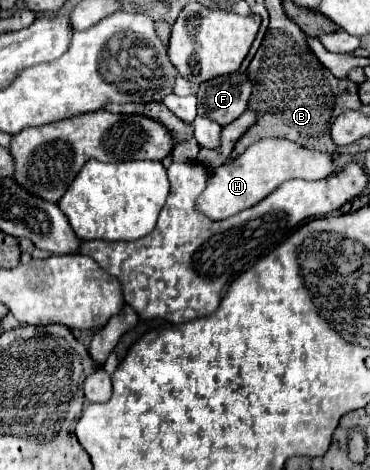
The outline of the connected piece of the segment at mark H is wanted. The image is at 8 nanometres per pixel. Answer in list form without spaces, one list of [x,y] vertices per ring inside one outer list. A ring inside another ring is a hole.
[[[265,138],[251,144],[241,156],[233,158],[231,162],[211,170],[205,192],[197,198],[195,208],[201,214],[205,214],[209,220],[223,220],[233,214],[239,214],[241,210],[255,206],[257,202],[261,202],[275,188],[279,188],[283,182],[291,178],[321,180],[337,170],[339,170],[339,164],[331,154],[303,148],[285,138]]]

